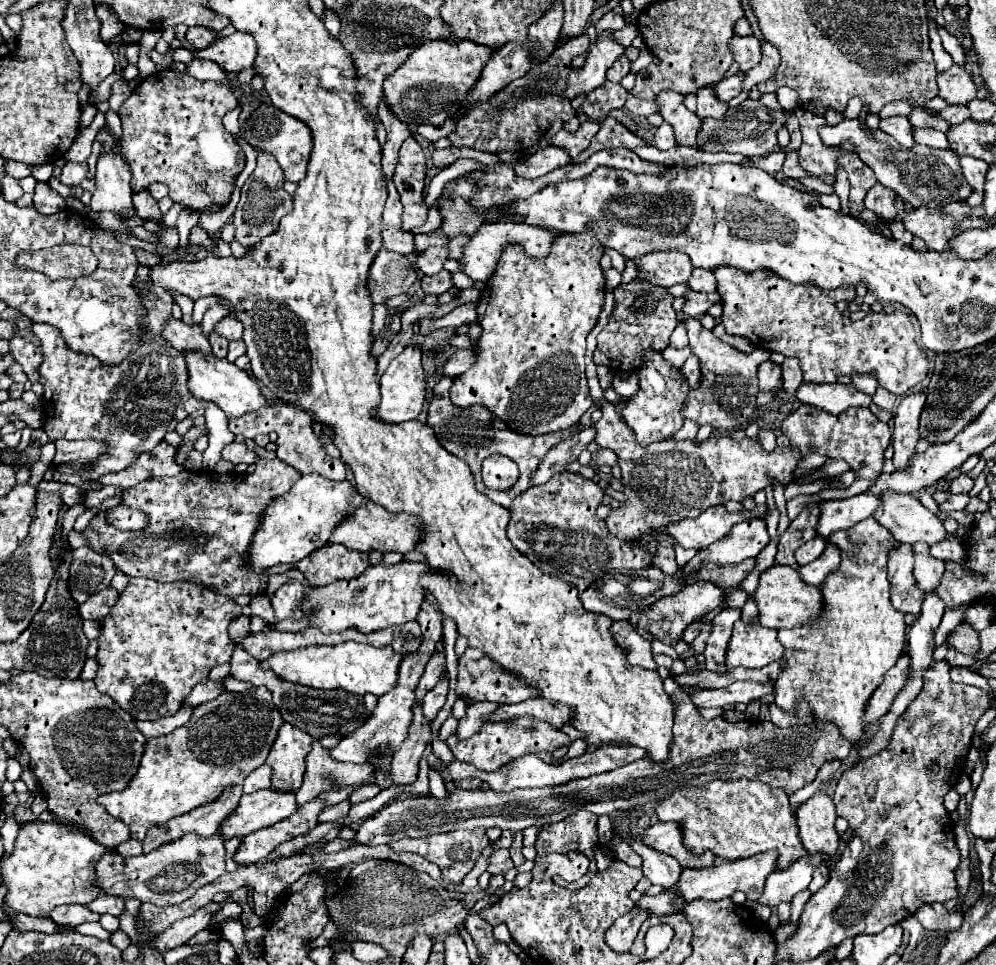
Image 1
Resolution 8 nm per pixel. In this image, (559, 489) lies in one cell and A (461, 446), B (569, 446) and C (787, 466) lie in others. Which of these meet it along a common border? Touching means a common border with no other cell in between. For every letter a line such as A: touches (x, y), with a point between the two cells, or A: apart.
A: touches (517, 495)
B: touches (549, 479)
C: touches (617, 535)

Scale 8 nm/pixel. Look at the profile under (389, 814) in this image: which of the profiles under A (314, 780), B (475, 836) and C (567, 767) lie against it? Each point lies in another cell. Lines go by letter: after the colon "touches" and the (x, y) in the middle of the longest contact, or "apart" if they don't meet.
A: apart
B: touches (454, 829)
C: touches (567, 781)

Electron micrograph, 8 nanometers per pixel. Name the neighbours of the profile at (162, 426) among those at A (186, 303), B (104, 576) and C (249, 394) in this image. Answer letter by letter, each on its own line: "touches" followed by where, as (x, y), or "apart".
A: touches (169, 294)
B: apart
C: touches (187, 383)

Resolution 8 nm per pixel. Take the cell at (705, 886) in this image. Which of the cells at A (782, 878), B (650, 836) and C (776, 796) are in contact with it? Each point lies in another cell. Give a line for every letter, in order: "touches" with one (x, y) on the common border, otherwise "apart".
A: touches (764, 887)
B: touches (698, 867)
C: touches (758, 854)

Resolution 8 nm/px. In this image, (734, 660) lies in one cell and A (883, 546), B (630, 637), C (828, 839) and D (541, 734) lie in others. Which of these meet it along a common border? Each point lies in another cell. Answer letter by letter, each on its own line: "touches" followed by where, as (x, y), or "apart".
A: touches (780, 643)
B: apart
C: apart
D: apart

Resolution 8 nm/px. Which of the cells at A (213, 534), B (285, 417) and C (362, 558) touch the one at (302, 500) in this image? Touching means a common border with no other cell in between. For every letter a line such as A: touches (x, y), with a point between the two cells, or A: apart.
A: touches (260, 524)
B: touches (323, 476)
C: touches (310, 553)

